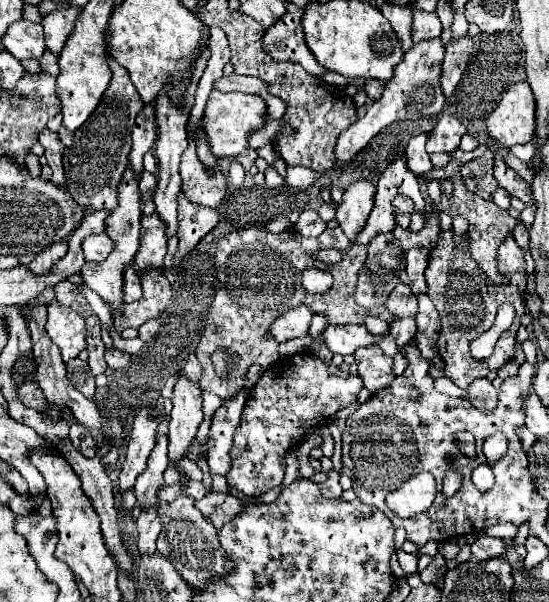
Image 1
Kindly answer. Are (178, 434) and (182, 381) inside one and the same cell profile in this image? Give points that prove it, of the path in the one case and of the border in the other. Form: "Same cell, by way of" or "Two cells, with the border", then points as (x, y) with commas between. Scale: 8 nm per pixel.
Same cell, by way of (191, 418)

